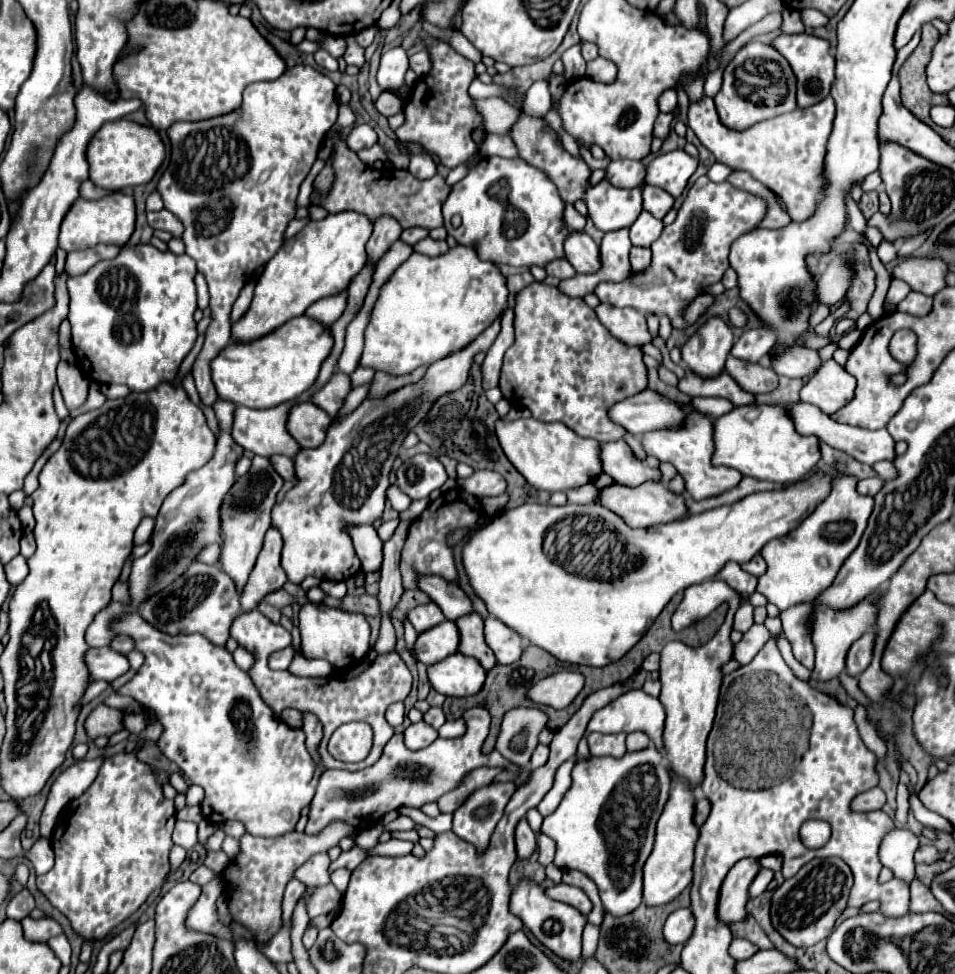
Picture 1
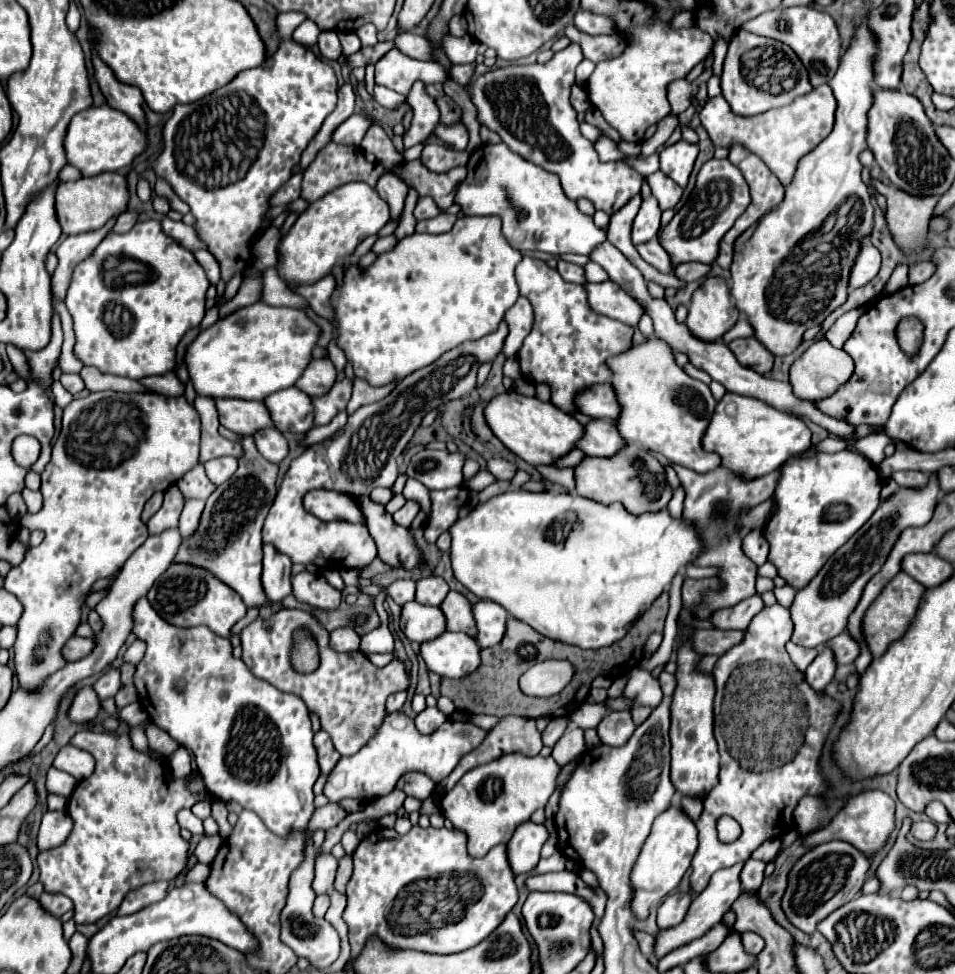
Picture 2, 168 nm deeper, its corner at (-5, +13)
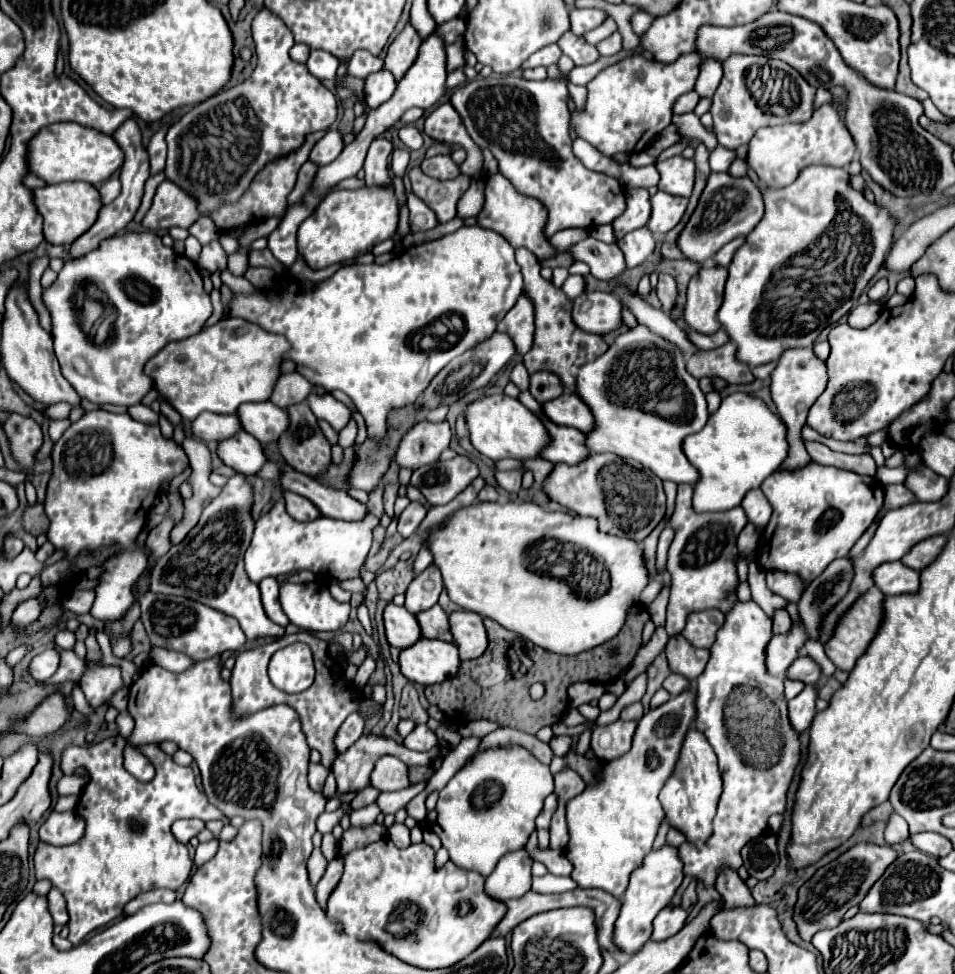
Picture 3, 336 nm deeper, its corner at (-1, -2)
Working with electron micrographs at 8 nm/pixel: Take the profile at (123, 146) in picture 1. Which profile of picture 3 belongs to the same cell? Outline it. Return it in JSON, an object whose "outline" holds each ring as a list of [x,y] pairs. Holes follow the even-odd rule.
{"outline":[[[58,122],[42,128],[28,148],[28,172],[42,178],[46,184],[82,180],[88,184],[102,184],[124,162],[124,154],[112,136],[80,126],[76,122]]]}

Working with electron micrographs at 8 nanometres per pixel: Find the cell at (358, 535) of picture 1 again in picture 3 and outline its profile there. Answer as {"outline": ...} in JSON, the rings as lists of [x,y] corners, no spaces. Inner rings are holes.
{"outline":[[[284,492],[284,500],[288,514],[298,522],[310,522],[320,516],[320,510],[304,496],[298,496],[294,492]]]}

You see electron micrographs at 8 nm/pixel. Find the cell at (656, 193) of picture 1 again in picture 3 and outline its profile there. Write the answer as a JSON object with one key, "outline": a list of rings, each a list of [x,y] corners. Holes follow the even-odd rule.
{"outline":[[[656,192],[652,198],[652,216],[648,222],[648,228],[654,234],[666,234],[670,232],[684,216],[688,198],[682,196],[670,196],[666,192]]]}

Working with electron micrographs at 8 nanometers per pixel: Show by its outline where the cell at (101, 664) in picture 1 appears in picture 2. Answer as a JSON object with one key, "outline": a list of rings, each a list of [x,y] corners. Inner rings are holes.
{"outline":[[[72,637],[66,645],[64,645],[64,657],[66,661],[78,661],[82,657],[86,657],[86,653],[90,653],[90,649],[94,649],[94,637]]]}

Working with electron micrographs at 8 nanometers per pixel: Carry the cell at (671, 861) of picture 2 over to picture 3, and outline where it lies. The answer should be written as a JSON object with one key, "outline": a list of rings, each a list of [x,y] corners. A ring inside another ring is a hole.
{"outline":[[[664,844],[660,850],[650,852],[644,858],[642,868],[638,868],[632,876],[630,876],[630,884],[624,892],[624,902],[622,902],[622,910],[620,916],[616,920],[614,926],[614,944],[626,952],[628,956],[636,954],[652,936],[652,920],[656,918],[656,914],[670,904],[674,892],[678,890],[678,886],[682,884],[682,860],[678,858],[676,848],[670,848],[668,844]]]}

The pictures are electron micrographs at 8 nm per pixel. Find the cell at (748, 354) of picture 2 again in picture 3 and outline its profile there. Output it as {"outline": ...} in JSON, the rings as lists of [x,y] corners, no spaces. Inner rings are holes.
{"outline":[[[726,342],[720,348],[714,348],[710,352],[694,352],[686,360],[688,372],[694,378],[720,378],[728,384],[748,384],[754,382],[754,376],[750,368],[736,360],[736,346],[734,342]]]}

